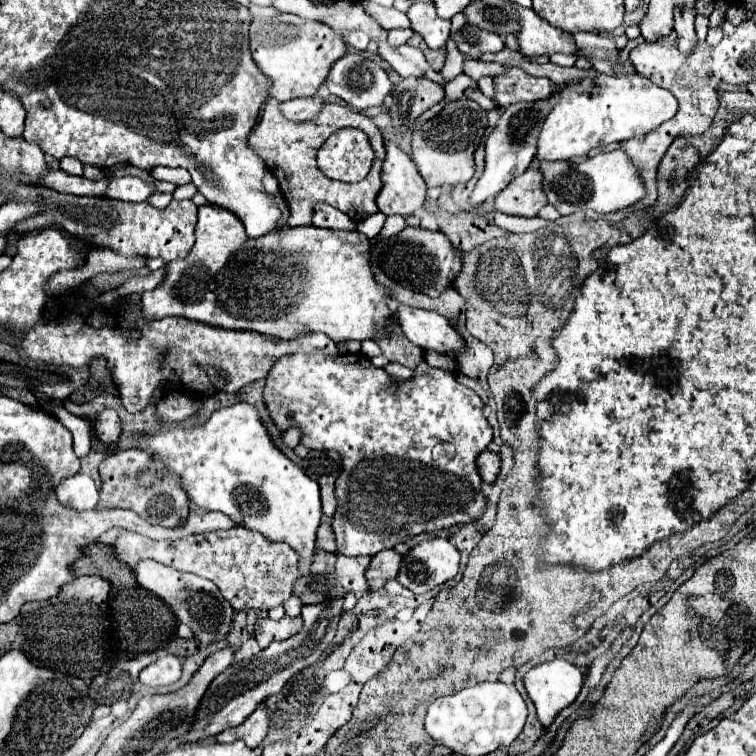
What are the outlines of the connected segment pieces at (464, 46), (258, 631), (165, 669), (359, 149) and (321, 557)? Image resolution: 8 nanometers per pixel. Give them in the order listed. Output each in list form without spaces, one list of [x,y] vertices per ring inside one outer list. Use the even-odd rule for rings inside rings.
[[[471,24],[463,26],[457,34],[455,34],[455,42],[457,48],[467,56],[467,58],[479,58],[485,52],[499,52],[503,48],[503,42],[497,34],[487,32],[487,30],[479,30]]]
[[[301,616],[297,618],[281,618],[281,620],[271,620],[271,618],[259,618],[255,622],[255,640],[259,644],[259,648],[267,648],[271,642],[279,642],[279,640],[287,640],[291,636],[295,636],[303,626]]]
[[[165,654],[139,674],[139,682],[145,686],[169,686],[181,678],[181,660],[177,656]]]
[[[343,128],[329,136],[319,148],[317,164],[327,178],[359,182],[369,174],[373,158],[375,152],[365,132],[357,128]]]
[[[317,550],[315,560],[311,564],[311,572],[313,574],[321,574],[321,572],[331,572],[335,566],[335,554],[325,552],[325,550]]]

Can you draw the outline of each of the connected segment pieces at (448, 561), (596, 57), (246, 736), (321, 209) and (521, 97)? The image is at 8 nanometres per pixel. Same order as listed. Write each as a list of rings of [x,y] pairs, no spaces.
[[[447,538],[423,540],[403,556],[397,580],[415,594],[425,594],[459,572],[459,552]]]
[[[577,32],[575,34],[577,48],[583,56],[593,64],[595,70],[613,76],[635,74],[635,68],[629,64],[619,64],[619,48],[611,36],[597,34],[597,32]]]
[[[261,704],[243,724],[235,726],[235,728],[229,728],[221,734],[217,734],[217,742],[235,742],[235,740],[243,740],[249,748],[257,748],[265,734],[267,734],[267,728],[269,728],[269,722],[267,722],[267,710],[265,710],[265,704]]]
[[[329,204],[313,206],[313,226],[319,228],[335,228],[335,230],[355,230],[355,224],[339,210]]]
[[[507,68],[505,74],[495,78],[495,102],[507,108],[517,102],[545,100],[551,96],[551,82],[547,78],[535,78],[521,68]]]

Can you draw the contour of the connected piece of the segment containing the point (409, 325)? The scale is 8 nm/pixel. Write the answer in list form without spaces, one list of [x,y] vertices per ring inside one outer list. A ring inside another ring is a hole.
[[[399,306],[397,322],[405,336],[423,350],[435,350],[439,354],[459,354],[465,352],[465,340],[449,320],[437,312]]]

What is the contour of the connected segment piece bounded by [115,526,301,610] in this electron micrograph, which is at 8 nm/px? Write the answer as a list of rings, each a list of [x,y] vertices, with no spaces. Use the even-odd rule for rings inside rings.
[[[235,526],[229,530],[213,530],[203,534],[193,534],[177,540],[151,540],[135,532],[123,532],[121,538],[115,542],[117,560],[127,562],[129,566],[135,566],[141,560],[157,560],[165,566],[179,568],[179,572],[193,572],[201,578],[207,578],[217,584],[217,588],[223,592],[223,598],[235,608],[235,610],[271,610],[281,606],[291,594],[293,594],[293,582],[301,578],[301,572],[297,568],[297,554],[287,544],[269,542],[259,532],[251,532],[243,526]]]

